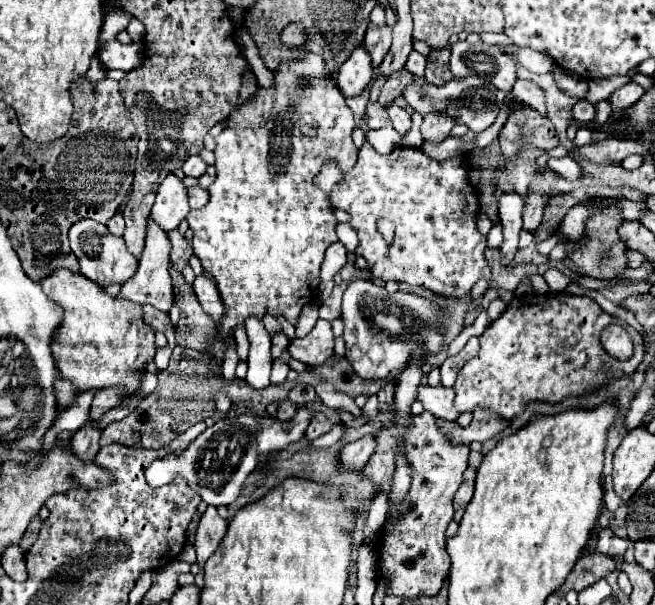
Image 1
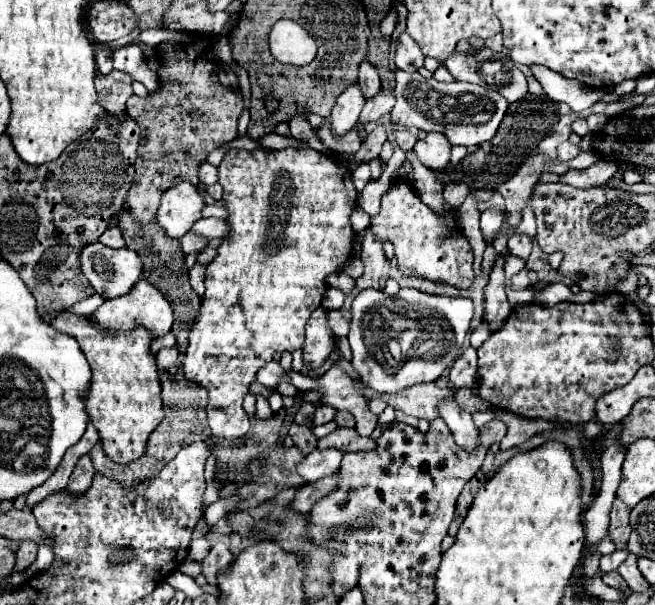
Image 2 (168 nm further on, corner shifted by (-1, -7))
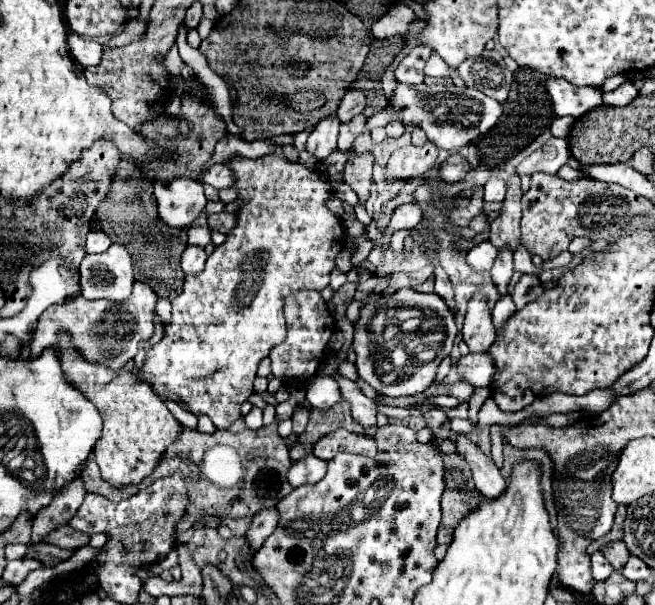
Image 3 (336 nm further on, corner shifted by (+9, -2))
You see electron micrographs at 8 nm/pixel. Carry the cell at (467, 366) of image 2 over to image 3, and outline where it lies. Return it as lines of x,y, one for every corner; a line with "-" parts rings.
466,354
458,362
458,372
462,374
464,380
474,384
476,388
488,388
490,378
494,376
494,360
490,354

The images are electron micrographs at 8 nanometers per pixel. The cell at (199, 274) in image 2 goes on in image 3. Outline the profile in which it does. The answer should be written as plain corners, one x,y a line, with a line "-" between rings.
188,246
182,254
182,270
186,274
198,274
204,270
204,262
206,262
206,252
200,246

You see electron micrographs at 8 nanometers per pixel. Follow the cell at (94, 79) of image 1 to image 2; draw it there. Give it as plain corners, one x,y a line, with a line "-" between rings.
112,71
110,75
97,75
95,88
100,105
116,115
122,115
126,99
132,95
132,79
124,71

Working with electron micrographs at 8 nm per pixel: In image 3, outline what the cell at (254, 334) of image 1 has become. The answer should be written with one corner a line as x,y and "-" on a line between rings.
252,408
252,412
244,418
244,424
250,428
250,430
258,430
262,426
262,410
260,408

